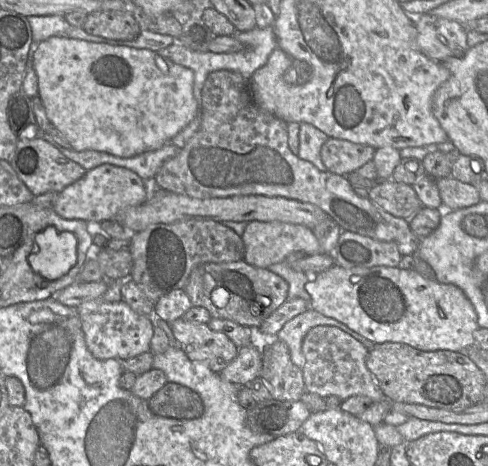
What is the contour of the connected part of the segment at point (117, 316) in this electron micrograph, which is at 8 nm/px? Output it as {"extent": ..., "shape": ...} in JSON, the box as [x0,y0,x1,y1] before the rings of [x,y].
{"extent":[76,298,154,362],"shape":[[[102,298],[85,302],[76,309],[87,349],[96,359],[116,359],[124,362],[150,351],[150,341],[154,332],[154,316],[137,314],[123,300],[107,302]]]}

